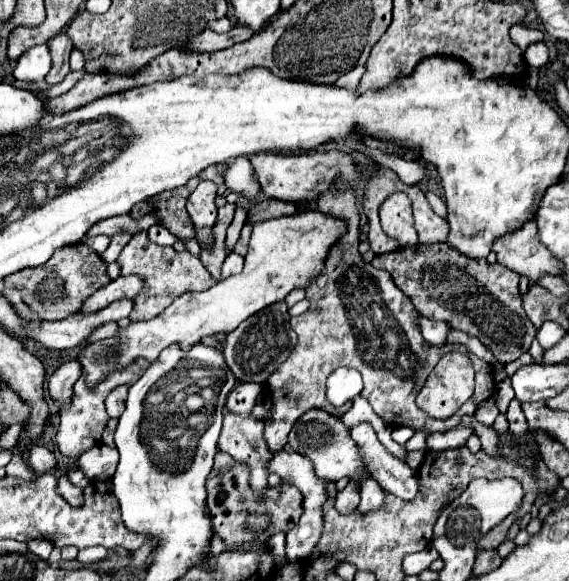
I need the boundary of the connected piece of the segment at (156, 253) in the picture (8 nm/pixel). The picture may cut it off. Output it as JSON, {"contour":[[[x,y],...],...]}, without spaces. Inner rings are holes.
{"contour":[[[136,231],[132,235],[130,243],[118,255],[118,263],[122,275],[138,275],[144,279],[144,287],[134,297],[134,311],[130,313],[130,321],[152,319],[154,315],[162,313],[162,309],[166,309],[178,295],[188,291],[206,291],[216,283],[198,257],[186,251],[178,253],[172,247],[160,247],[156,243],[150,243],[146,231]]]}

